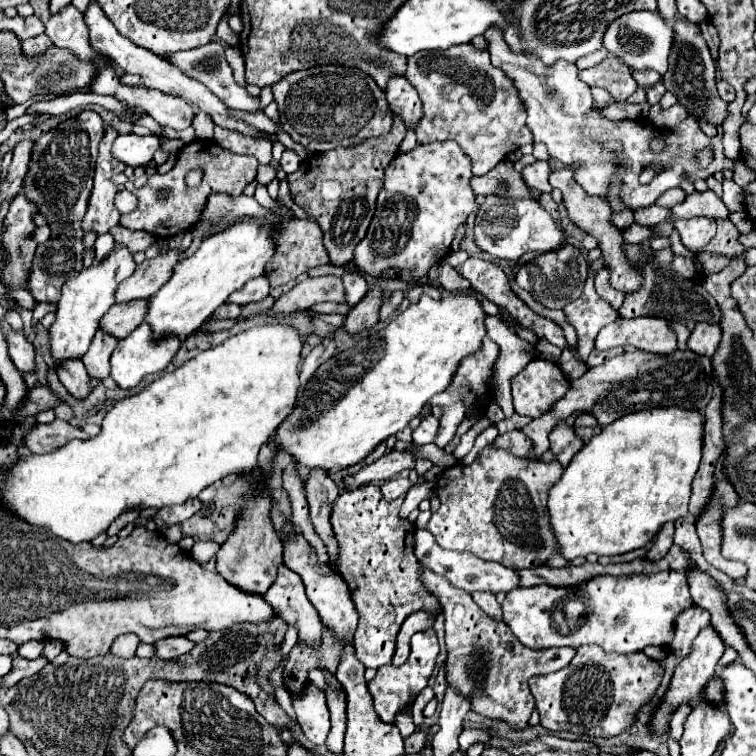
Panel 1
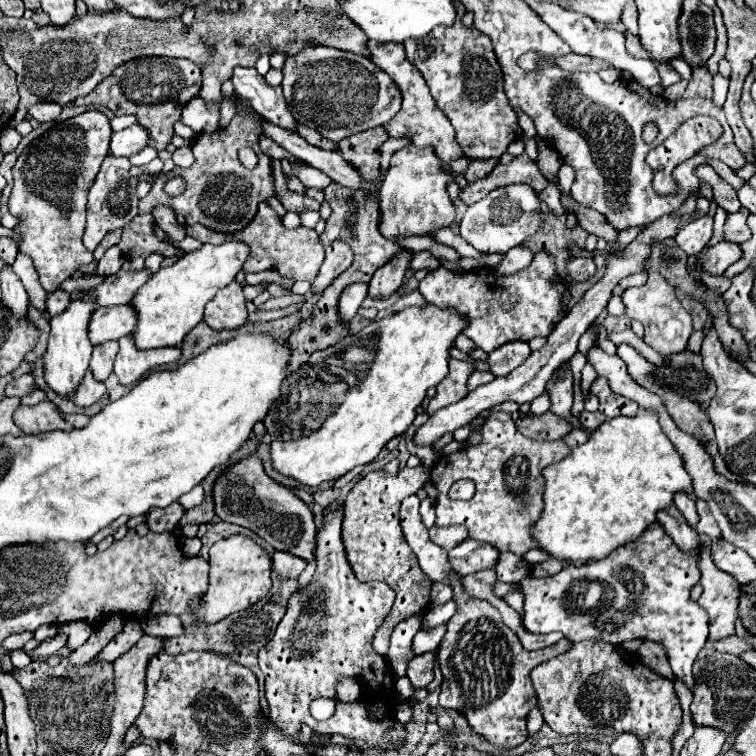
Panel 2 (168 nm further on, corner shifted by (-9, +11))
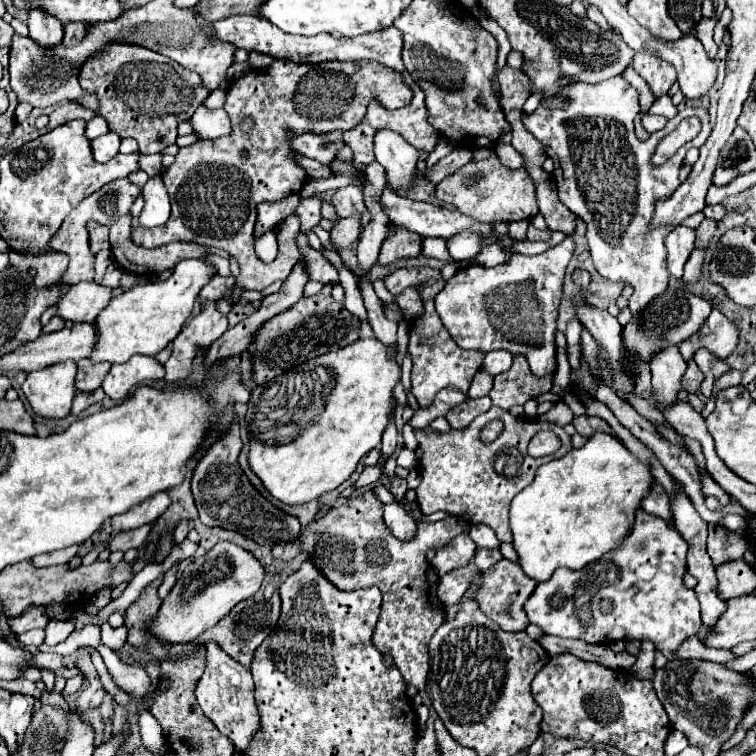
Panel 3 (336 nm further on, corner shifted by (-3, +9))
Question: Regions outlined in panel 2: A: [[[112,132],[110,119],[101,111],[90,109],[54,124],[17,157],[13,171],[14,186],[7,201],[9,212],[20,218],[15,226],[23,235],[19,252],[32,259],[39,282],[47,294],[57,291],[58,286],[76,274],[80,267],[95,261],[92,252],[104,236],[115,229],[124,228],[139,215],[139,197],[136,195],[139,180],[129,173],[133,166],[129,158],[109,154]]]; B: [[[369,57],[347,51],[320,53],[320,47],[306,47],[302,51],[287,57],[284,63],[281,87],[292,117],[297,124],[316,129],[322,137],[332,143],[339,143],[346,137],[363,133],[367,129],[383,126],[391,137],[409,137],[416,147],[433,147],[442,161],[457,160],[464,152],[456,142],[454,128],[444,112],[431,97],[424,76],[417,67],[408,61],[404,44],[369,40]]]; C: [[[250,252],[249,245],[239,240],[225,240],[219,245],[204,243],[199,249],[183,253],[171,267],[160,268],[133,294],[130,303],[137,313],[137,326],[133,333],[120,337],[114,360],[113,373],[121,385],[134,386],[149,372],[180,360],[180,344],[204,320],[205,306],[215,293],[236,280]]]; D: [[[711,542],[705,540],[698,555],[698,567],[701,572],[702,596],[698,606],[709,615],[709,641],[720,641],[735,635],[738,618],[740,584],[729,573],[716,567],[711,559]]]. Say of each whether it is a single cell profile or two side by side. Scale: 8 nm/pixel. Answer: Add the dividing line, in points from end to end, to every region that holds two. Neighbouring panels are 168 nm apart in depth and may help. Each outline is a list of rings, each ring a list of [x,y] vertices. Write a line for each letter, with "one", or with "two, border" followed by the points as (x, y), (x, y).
A: two, border (109, 154), (99, 166), (86, 197), (82, 241), (83, 246), (91, 252)
B: two, border (369, 57), (391, 78), (401, 95), (398, 112), (382, 125)
C: two, border (133, 333), (132, 339), (138, 348), (179, 346)
D: one

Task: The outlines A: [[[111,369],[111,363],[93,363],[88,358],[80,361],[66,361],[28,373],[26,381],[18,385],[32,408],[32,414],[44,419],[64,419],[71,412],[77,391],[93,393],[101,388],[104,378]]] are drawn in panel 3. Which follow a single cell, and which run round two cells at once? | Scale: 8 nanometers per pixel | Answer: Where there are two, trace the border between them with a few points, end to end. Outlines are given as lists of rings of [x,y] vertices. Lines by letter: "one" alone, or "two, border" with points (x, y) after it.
A: two, border (77, 362), (74, 377), (74, 386), (77, 390)

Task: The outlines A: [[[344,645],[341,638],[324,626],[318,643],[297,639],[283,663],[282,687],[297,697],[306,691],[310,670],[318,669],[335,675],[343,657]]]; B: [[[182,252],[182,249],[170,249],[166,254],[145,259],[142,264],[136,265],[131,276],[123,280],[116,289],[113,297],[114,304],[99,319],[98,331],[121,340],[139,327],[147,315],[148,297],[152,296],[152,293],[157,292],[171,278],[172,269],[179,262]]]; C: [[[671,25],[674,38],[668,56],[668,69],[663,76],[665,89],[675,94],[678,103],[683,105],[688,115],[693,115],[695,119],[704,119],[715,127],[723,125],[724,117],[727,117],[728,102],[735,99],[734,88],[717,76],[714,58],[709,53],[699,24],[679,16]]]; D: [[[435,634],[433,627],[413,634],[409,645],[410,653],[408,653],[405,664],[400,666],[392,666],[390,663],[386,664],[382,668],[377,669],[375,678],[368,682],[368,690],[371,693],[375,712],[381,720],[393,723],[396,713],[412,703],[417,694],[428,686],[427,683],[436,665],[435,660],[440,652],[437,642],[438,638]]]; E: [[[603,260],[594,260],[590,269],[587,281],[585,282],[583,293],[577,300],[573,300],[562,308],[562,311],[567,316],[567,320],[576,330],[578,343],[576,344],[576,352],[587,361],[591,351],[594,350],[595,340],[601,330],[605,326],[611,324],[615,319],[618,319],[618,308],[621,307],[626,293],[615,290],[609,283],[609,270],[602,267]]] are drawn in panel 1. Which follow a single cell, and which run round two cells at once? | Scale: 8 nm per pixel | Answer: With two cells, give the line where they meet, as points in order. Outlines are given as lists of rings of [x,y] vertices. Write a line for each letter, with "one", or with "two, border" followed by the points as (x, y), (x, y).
A: one
B: two, border (147, 300), (132, 299), (129, 302), (114, 303)
C: two, border (718, 77), (715, 80), (715, 89), (718, 95), (727, 103)
D: one
E: two, border (602, 267), (594, 275), (594, 289), (600, 297), (617, 310)

